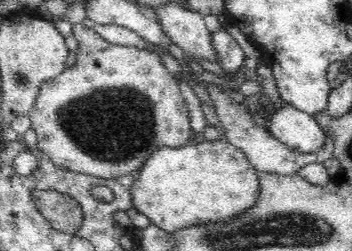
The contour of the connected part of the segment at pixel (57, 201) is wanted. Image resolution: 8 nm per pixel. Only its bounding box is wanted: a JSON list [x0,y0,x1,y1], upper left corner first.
[32,190,83,235]

